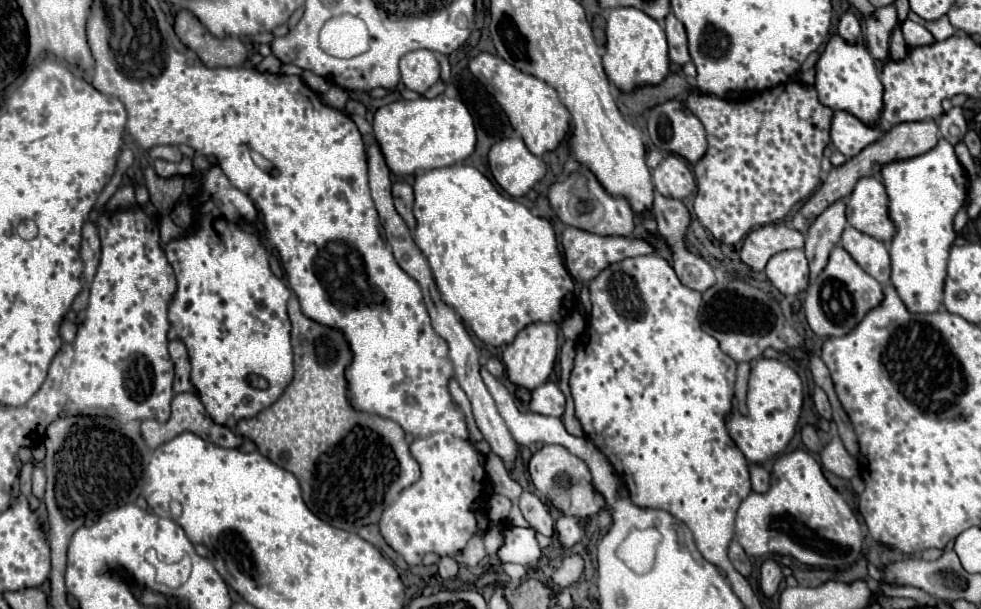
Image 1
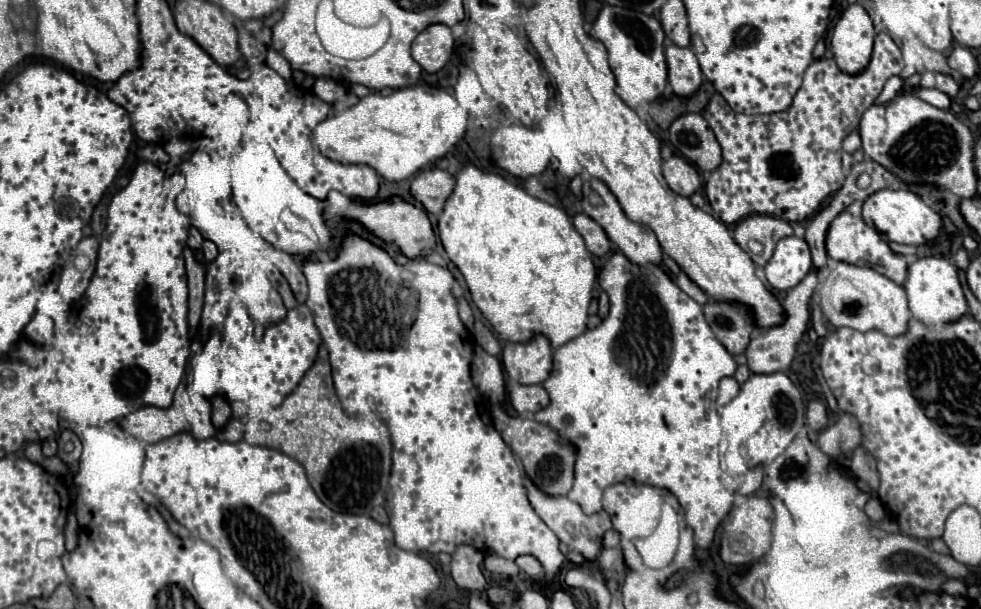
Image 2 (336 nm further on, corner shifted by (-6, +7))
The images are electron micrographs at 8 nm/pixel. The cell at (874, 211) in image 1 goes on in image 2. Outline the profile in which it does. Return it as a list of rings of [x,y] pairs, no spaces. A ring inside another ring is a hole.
[[[878,190],[872,196],[864,200],[862,206],[864,222],[874,226],[880,234],[884,234],[888,240],[898,244],[912,244],[912,246],[924,246],[930,240],[936,240],[942,228],[942,218],[928,208],[914,192],[910,190]]]

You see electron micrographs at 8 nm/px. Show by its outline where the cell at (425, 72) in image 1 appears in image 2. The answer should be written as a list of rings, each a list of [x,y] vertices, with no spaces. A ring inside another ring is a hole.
[[[432,24],[412,42],[412,58],[426,70],[434,74],[444,68],[454,50],[454,38],[448,26]]]

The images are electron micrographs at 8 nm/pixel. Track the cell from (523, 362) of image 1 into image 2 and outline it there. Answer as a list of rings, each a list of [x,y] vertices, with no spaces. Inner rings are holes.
[[[542,334],[522,344],[506,344],[502,350],[504,372],[518,384],[542,384],[552,370],[552,346]]]

